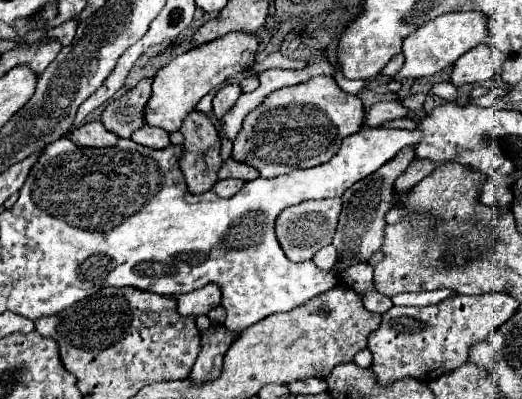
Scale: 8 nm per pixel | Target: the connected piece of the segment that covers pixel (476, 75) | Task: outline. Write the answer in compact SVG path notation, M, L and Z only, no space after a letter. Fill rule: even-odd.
M480 43L472 51L464 53L456 63L452 71L452 83L464 85L464 83L478 83L486 81L494 75L494 67L490 65L490 45Z

